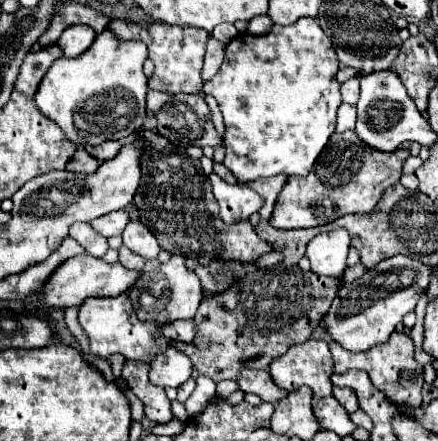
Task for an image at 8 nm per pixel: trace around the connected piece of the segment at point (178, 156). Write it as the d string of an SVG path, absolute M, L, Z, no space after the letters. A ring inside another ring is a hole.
M140 129L138 137L146 145L142 145L142 183L134 195L134 205L142 215L140 221L154 233L164 251L198 259L200 265L208 265L214 259L252 263L260 255L272 251L272 247L256 235L250 221L234 225L222 223L218 203L200 161L188 157L182 145L174 145L150 129Z

